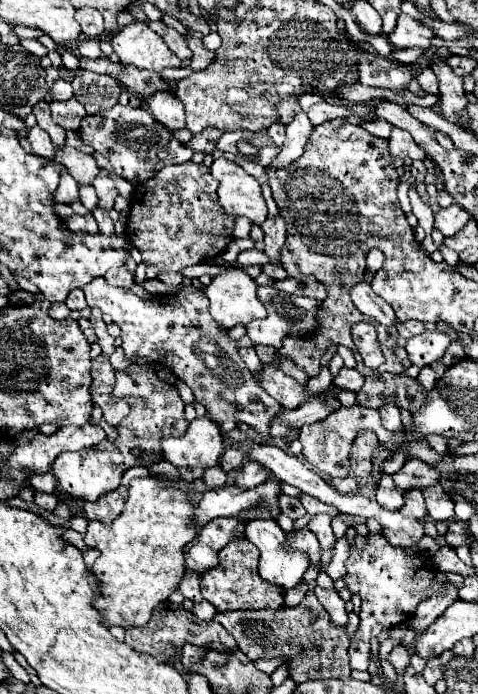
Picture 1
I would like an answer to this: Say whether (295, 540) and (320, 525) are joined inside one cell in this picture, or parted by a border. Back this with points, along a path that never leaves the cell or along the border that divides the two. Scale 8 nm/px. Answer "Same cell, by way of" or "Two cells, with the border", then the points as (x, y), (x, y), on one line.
Two cells, with the border (305, 527), (309, 529), (309, 531), (312, 531), (319, 540), (322, 549), (322, 557), (320, 562)

